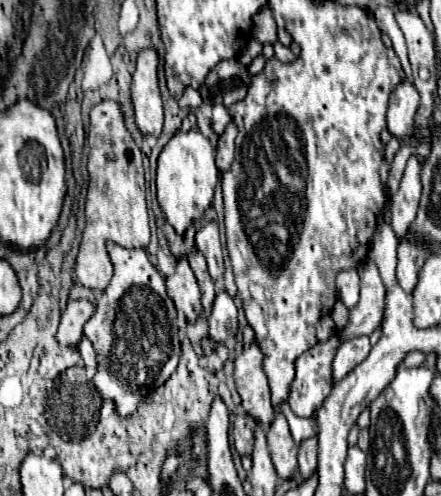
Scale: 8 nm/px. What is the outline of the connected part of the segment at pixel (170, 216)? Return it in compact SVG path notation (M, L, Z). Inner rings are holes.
M192 128L190 132L176 132L162 148L156 170L156 196L160 208L166 214L166 220L178 234L184 234L190 222L200 220L204 216L204 210L212 202L218 178L220 174L214 162L214 148L198 128Z

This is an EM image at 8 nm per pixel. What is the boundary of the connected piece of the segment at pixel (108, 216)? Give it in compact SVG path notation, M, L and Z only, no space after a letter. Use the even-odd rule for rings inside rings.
M112 100L100 102L90 112L88 134L88 194L84 204L84 232L76 256L74 280L84 288L104 290L112 278L112 262L108 262L106 242L120 246L146 248L150 242L148 208L144 198L142 152L124 126L120 106Z

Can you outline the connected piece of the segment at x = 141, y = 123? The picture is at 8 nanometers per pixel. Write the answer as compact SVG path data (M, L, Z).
M142 50L138 54L138 66L132 76L132 106L134 120L142 134L160 136L164 112L158 90L158 54L156 50Z

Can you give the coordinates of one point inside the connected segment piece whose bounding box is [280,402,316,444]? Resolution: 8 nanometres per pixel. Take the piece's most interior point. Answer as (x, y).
(301, 428)

